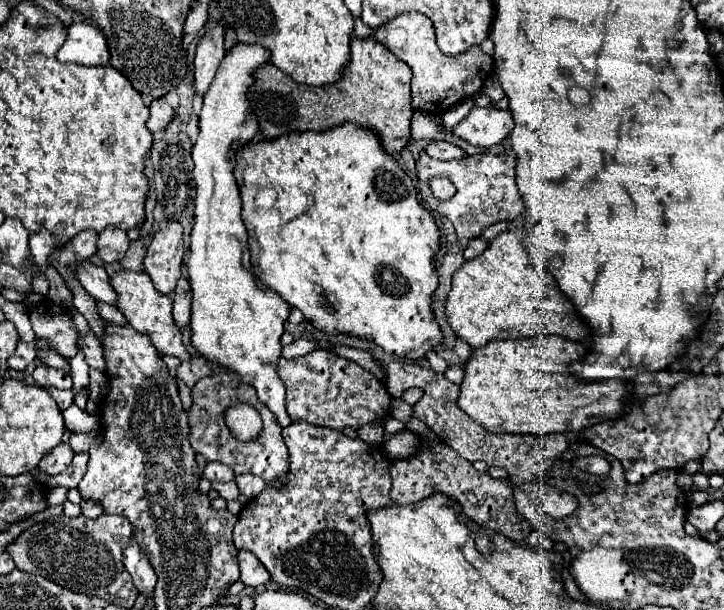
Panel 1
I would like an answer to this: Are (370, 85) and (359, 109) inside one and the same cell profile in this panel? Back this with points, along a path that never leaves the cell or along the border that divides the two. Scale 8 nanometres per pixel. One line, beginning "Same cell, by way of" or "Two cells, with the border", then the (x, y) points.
Same cell, by way of (358, 99)

